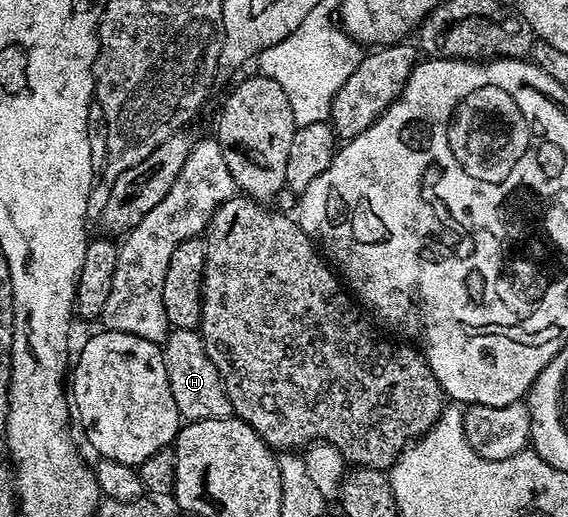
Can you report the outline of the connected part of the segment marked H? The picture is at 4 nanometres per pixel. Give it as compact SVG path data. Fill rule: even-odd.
M170 330L163 344L163 350L167 365L167 381L171 385L171 397L175 397L175 405L182 420L194 423L228 419L233 415L233 406L219 377L219 369L215 369L211 357L207 357L201 336L196 330Z

